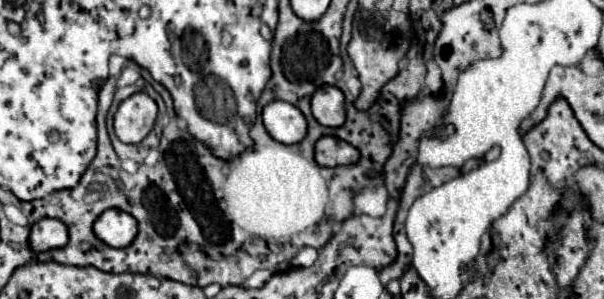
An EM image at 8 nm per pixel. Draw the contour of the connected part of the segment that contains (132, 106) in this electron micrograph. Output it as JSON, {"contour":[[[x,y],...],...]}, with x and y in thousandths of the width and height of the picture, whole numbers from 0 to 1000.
{"contour":[[[224,311],[190,378],[190,452],[204,478],[237,472],[257,418],[260,344],[243,311]]]}

